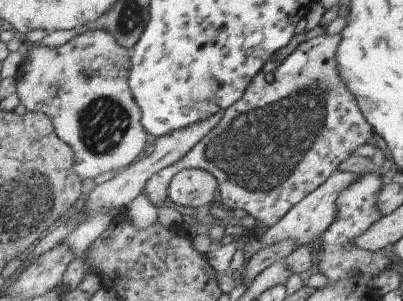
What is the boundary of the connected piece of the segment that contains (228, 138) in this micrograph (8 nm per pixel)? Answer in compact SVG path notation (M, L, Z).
M340 32L302 42L281 64L285 66L285 86L281 82L267 82L265 72L259 72L245 97L227 109L223 120L197 146L147 182L143 195L160 208L176 174L185 169L208 170L218 178L221 201L229 209L241 208L255 219L255 228L239 234L234 244L214 247L207 253L213 268L229 269L238 246L254 242L258 229L268 230L281 222L303 198L323 186L343 162L353 156L353 150L367 144L375 133L339 74L339 44Z

